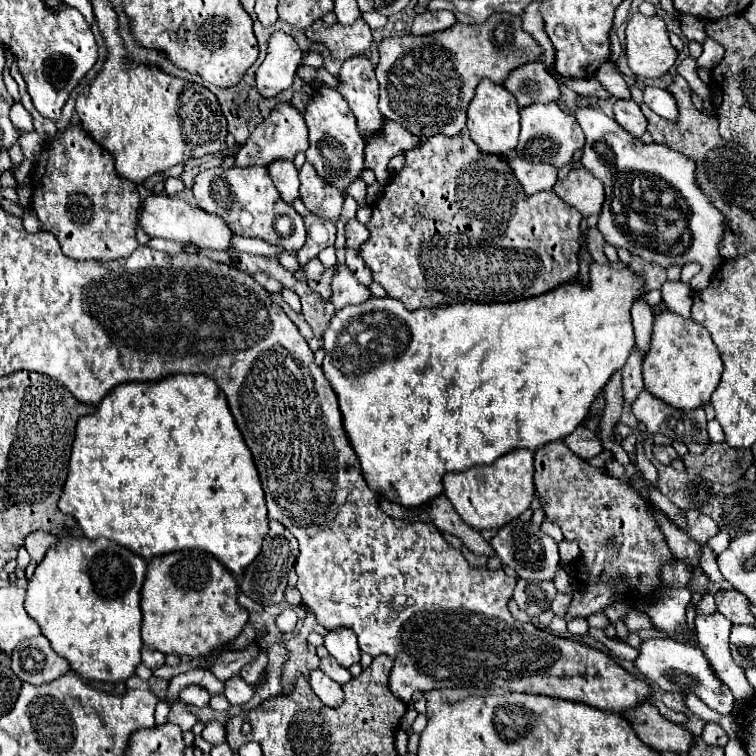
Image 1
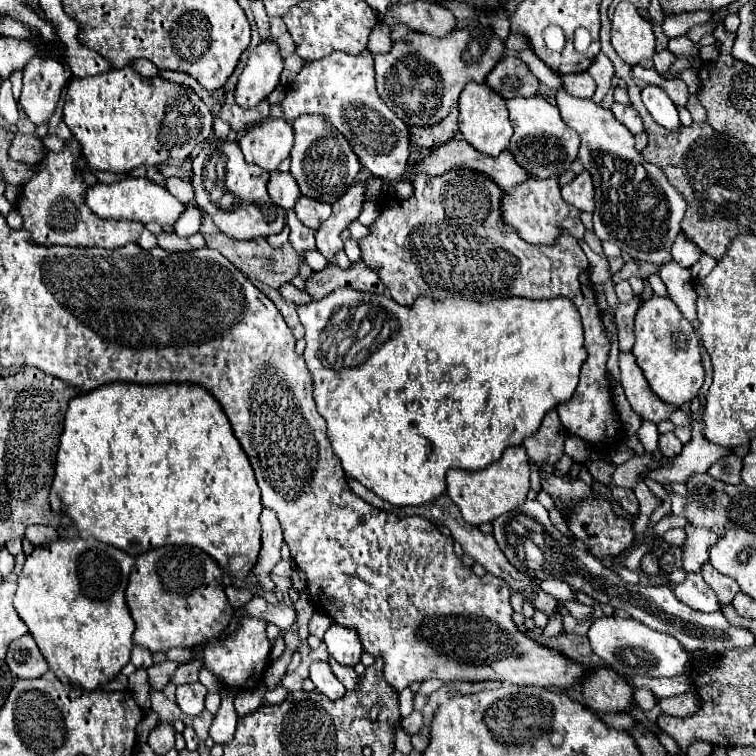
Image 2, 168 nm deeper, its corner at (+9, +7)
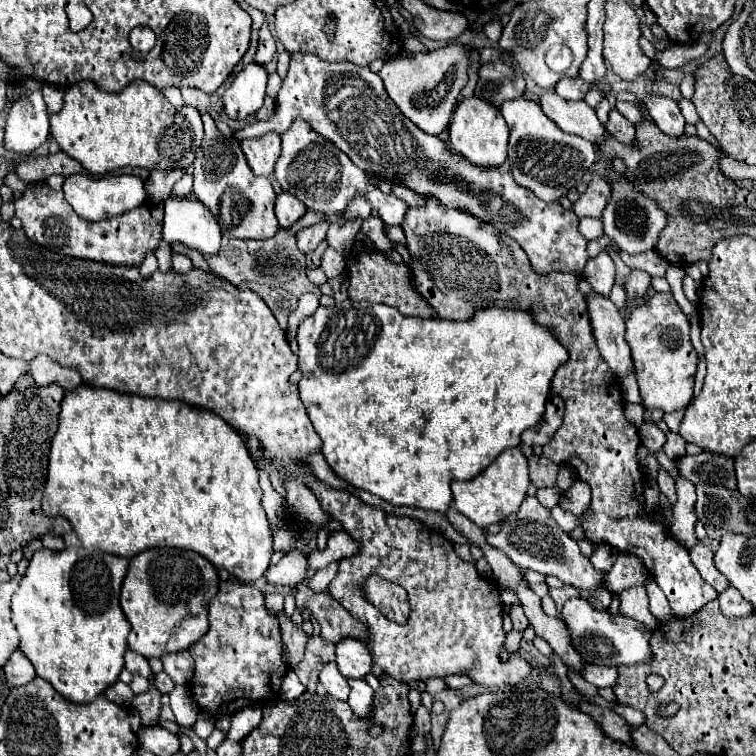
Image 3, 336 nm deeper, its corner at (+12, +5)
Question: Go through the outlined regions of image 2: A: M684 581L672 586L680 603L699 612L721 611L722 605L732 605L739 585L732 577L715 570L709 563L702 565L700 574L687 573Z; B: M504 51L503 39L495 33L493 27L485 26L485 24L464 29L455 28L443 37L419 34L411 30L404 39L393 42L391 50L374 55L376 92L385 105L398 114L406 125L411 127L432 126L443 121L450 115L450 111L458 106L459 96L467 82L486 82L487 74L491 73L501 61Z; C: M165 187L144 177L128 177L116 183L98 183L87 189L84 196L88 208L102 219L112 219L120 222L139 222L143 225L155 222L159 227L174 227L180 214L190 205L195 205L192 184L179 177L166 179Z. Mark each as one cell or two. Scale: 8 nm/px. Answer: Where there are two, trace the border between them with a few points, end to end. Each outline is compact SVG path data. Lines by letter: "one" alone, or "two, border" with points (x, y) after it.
A: two, border (700, 573), (704, 582), (714, 593), (721, 605)
B: one
C: two, border (165, 186), (184, 204), (188, 205)

